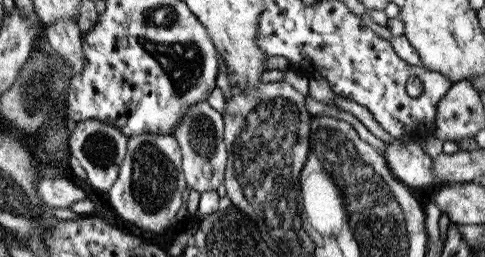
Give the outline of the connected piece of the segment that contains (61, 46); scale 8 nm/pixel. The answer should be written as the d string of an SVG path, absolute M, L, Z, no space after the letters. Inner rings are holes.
M77 19L57 20L45 26L46 40L53 51L62 59L71 73L78 75L87 65L82 52L83 32L79 29Z

